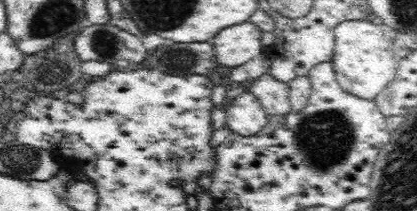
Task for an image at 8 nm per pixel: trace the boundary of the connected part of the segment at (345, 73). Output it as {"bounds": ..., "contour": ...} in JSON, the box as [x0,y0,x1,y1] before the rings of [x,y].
{"bounds":[330,19,396,101],"contour":[[[352,19],[339,22],[333,30],[330,67],[335,83],[343,92],[371,101],[395,76],[396,60],[391,53],[391,38],[378,27],[377,21]]]}

